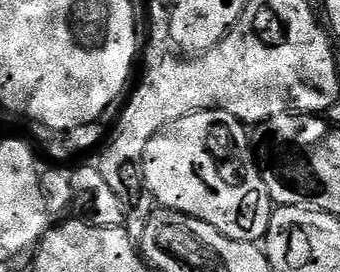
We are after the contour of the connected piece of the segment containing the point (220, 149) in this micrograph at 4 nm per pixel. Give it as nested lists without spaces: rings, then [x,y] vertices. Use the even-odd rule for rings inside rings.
[[[198,110],[181,120],[173,120],[149,140],[143,153],[147,192],[162,209],[176,210],[213,224],[217,232],[233,240],[258,243],[266,239],[273,203],[265,188],[263,171],[257,161],[253,142],[247,139],[248,127],[224,110]]]

